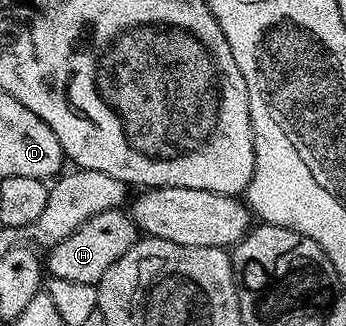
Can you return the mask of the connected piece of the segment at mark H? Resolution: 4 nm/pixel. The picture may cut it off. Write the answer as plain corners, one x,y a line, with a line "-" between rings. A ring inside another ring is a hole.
119,208
97,212
97,216
85,220
85,224
77,228
77,232
69,232
65,240
46,251
46,273
57,280
74,280
77,284
95,286
101,280
101,276
105,276
109,264
117,264
117,260
121,260
121,256
129,252
135,241
137,227
132,222
130,213

